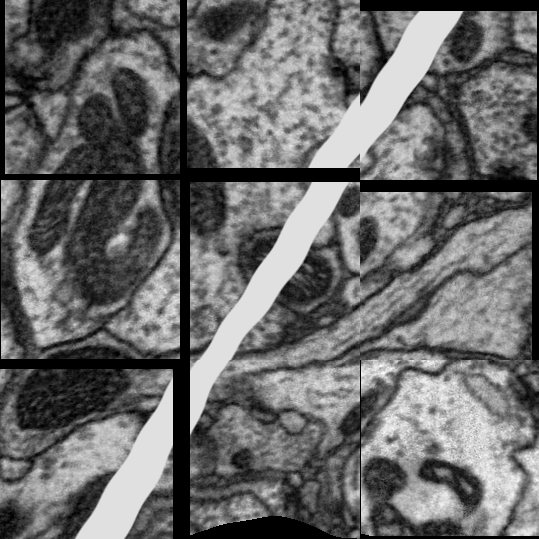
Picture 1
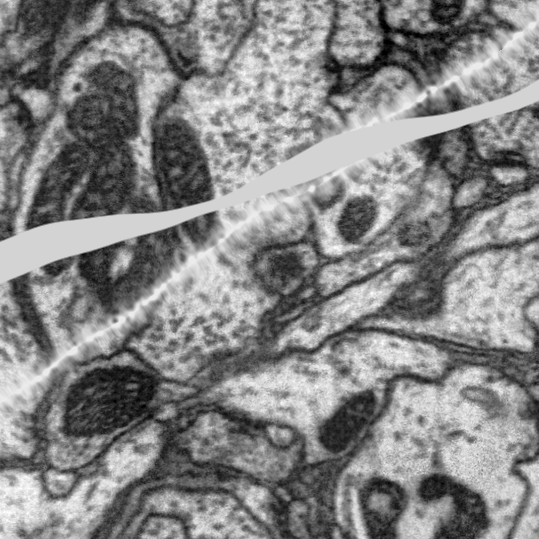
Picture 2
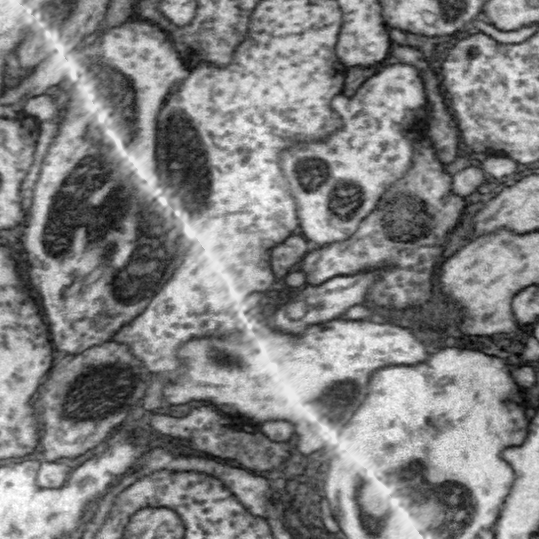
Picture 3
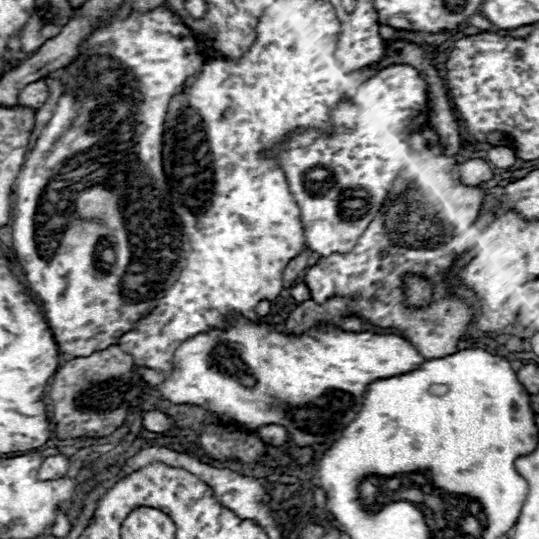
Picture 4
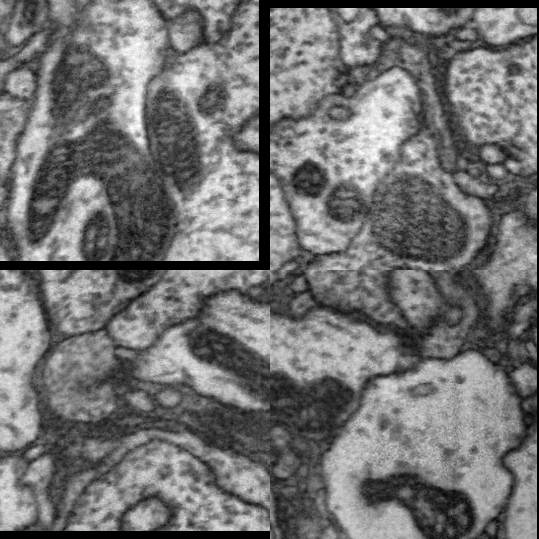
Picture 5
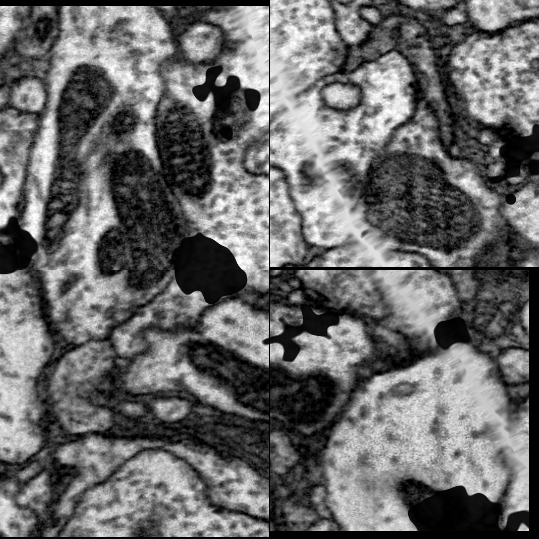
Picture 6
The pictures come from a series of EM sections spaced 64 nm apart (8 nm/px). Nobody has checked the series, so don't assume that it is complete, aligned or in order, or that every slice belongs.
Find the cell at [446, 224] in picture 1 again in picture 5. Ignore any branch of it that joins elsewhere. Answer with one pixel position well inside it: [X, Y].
[471, 186]

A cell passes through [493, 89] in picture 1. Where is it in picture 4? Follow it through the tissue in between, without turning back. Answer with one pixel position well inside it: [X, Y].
[519, 87]

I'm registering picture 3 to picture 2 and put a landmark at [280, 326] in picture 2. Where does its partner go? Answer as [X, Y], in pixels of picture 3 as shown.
[266, 314]

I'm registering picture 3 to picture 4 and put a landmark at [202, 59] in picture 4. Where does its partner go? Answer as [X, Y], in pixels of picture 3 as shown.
[185, 58]

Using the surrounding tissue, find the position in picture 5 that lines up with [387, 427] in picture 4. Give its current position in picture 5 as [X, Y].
[384, 426]

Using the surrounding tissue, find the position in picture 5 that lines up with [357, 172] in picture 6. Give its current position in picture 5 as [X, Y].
[359, 188]

